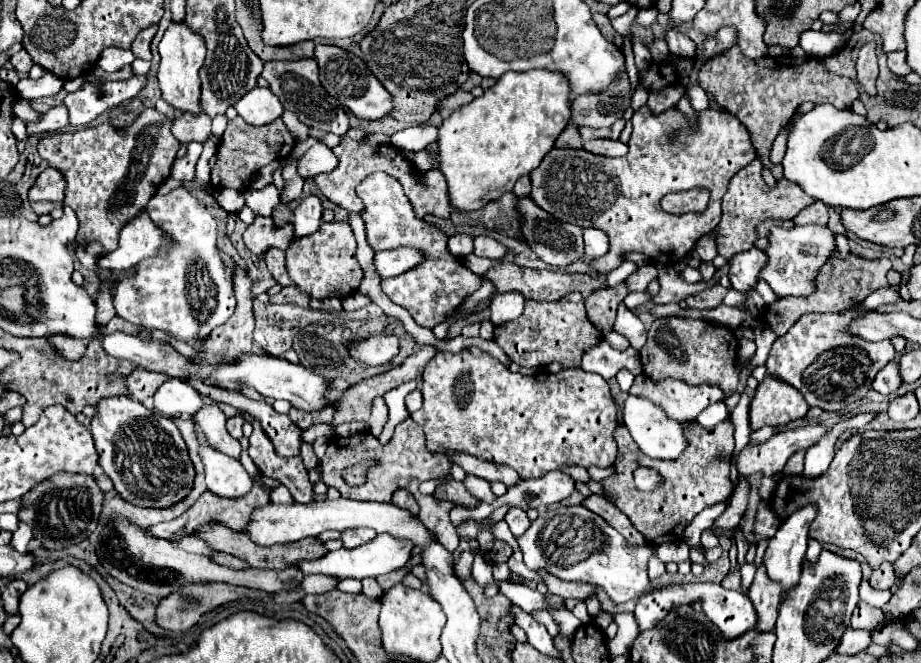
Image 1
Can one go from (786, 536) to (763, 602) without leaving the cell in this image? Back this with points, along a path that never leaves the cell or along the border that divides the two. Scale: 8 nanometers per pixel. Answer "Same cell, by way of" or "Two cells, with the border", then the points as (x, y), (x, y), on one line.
Two cells, with the border (763, 563), (766, 565), (768, 576), (772, 580), (774, 580), (774, 582), (777, 582), (783, 588), (783, 591)

